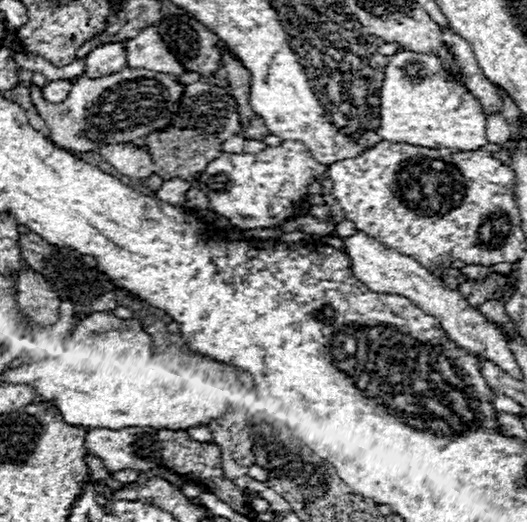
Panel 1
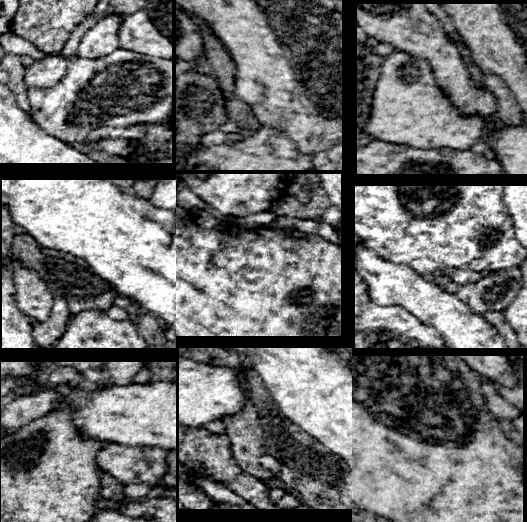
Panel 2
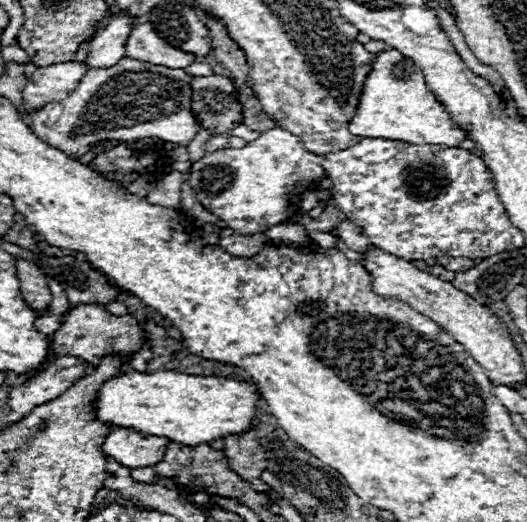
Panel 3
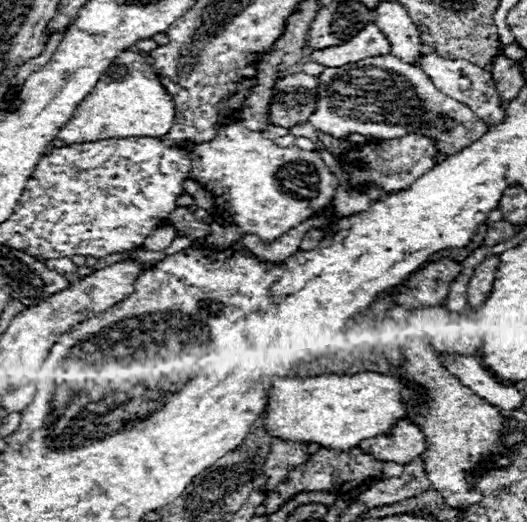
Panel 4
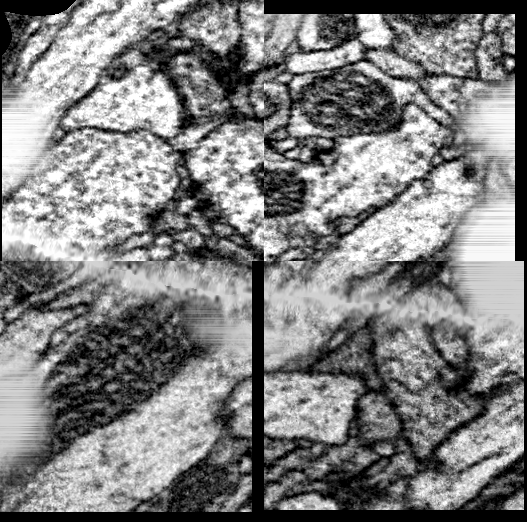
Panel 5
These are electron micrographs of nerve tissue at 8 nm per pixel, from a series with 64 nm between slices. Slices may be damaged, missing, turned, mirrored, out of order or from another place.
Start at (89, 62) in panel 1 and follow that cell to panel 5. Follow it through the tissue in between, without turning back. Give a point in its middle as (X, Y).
(372, 28)

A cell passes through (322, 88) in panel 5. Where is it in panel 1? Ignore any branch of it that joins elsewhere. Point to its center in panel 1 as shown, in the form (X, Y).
(134, 104)

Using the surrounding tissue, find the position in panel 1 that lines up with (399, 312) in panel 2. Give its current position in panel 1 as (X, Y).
(403, 304)

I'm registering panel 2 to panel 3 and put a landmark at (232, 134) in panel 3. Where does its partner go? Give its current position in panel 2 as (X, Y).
(222, 130)

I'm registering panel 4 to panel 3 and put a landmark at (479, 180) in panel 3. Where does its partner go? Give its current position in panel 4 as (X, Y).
(38, 180)

